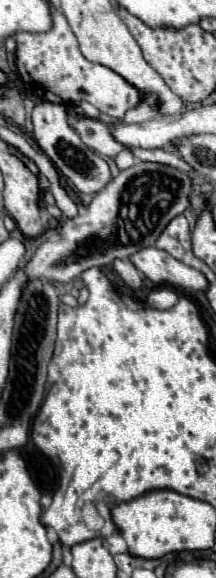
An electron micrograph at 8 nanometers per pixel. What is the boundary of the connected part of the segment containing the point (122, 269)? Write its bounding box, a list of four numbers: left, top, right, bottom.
[113,260,141,290]

